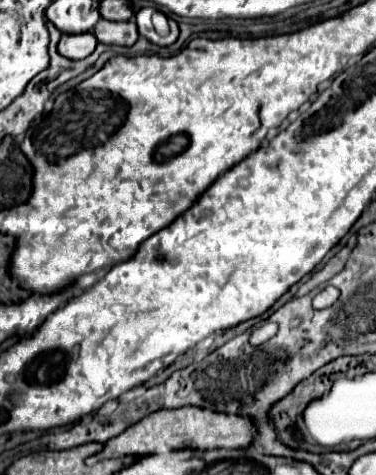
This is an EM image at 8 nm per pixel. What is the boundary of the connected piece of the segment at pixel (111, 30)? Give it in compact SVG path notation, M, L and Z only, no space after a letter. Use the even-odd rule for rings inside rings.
M101 18L95 28L93 34L99 42L103 44L115 44L115 46L133 46L139 38L137 34L137 26L133 20L127 22L111 22Z

